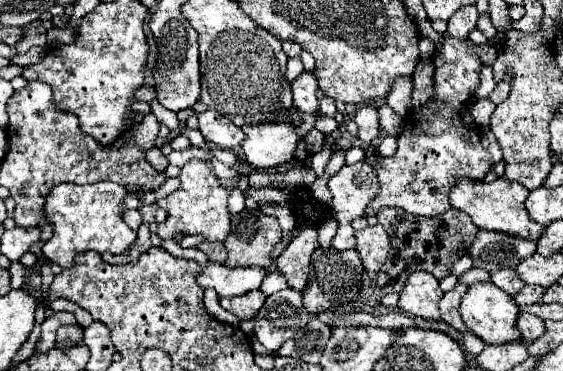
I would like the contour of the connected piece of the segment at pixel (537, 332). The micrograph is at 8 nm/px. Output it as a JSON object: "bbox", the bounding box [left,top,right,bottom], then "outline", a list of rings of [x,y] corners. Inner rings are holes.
{"bbox":[518,313,546,341],"outline":[[[520,313],[518,329],[520,329],[522,337],[526,337],[528,341],[534,341],[534,339],[538,339],[538,337],[542,337],[546,333],[544,321],[534,317],[534,315],[528,315],[528,313]]]}

